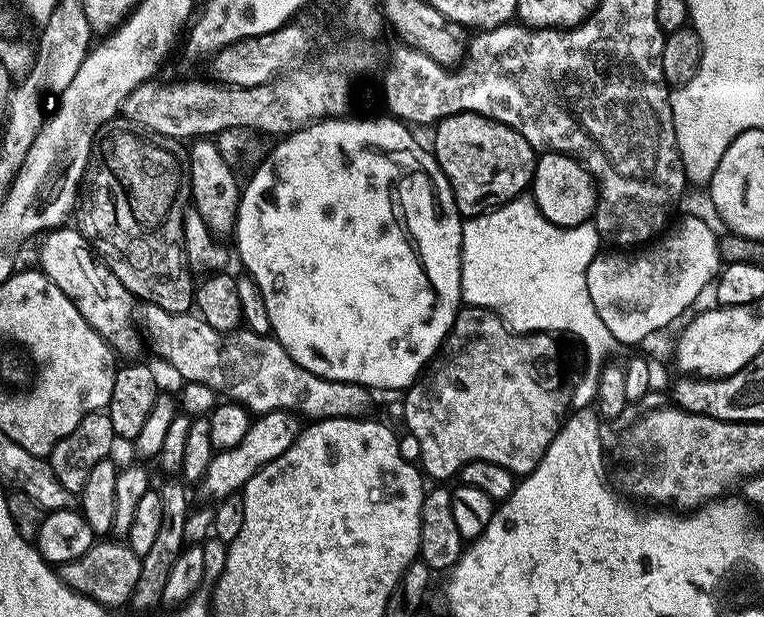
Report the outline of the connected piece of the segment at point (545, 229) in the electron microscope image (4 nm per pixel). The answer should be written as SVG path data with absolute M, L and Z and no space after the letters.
M521 194L491 212L467 217L462 230L460 265L460 298L465 305L492 309L517 334L569 332L584 343L584 348L588 351L588 369L577 382L576 389L570 392L570 404L573 409L589 407L597 399L600 372L606 365L606 358L612 351L617 351L618 345L614 334L606 330L606 322L598 318L598 310L594 310L594 302L590 302L590 290L572 288L572 284L556 284L556 226L542 215L536 201Z

